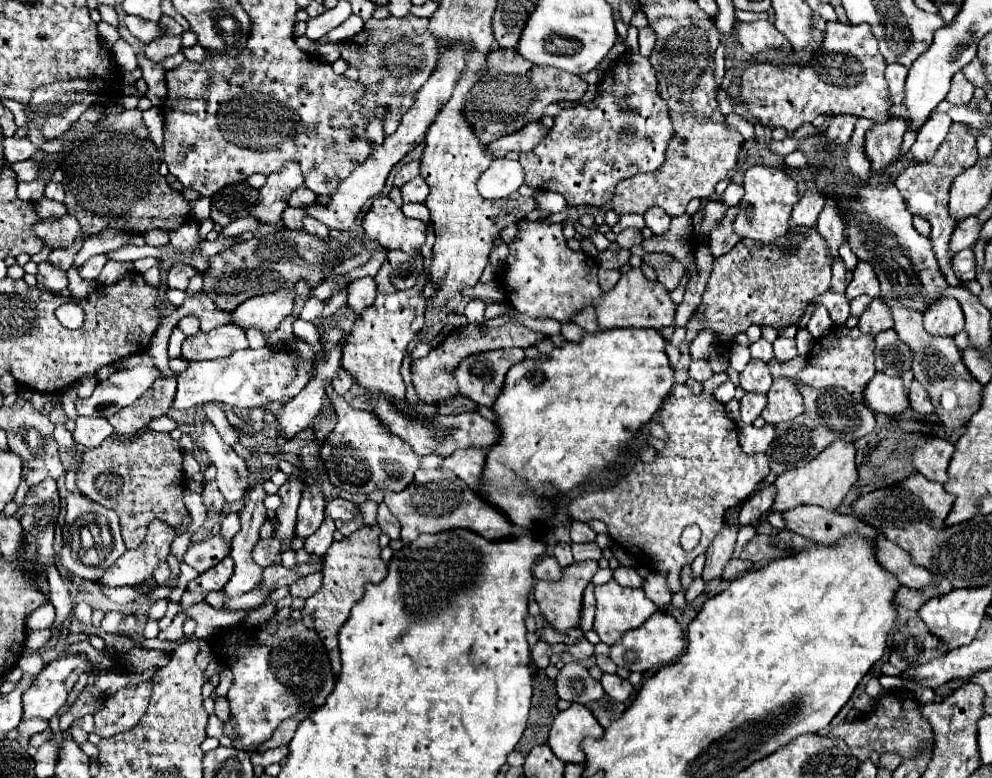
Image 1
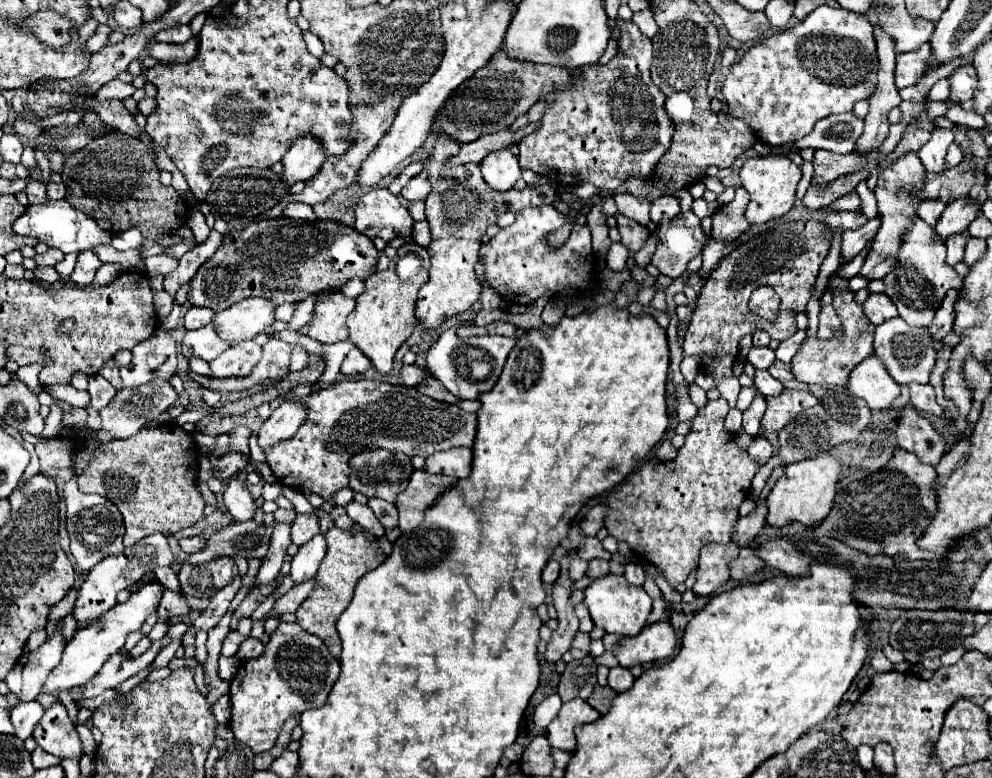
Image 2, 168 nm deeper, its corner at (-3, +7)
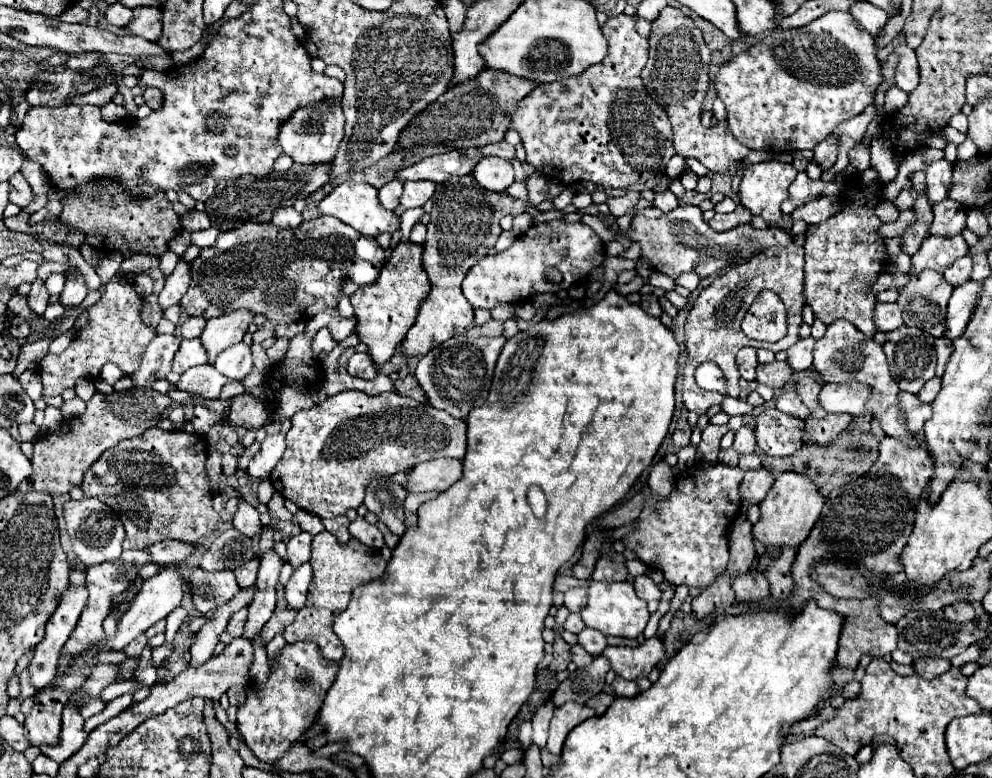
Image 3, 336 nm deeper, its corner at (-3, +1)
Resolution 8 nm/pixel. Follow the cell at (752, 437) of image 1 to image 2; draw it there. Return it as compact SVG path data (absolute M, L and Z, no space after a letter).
M755 436L753 442L751 442L751 446L749 446L749 450L747 450L747 454L749 454L757 464L763 466L763 464L771 458L771 454L773 454L773 446L769 444L767 438L763 438L763 436Z

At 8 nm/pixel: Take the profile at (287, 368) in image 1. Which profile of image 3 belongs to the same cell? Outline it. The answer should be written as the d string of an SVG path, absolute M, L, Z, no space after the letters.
M235 344L231 348L227 348L225 352L221 352L215 360L215 366L219 372L223 372L223 376L231 378L231 380L243 380L245 376L251 374L253 370L253 356L251 356L251 348L241 344Z

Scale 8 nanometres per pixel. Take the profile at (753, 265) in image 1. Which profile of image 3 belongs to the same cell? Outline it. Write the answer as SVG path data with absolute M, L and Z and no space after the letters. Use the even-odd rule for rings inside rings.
M791 242L787 246L771 246L765 252L755 254L751 260L733 266L729 272L715 278L693 302L693 308L689 310L687 322L685 322L685 348L687 348L687 360L683 368L683 402L689 410L697 414L705 414L709 406L721 404L723 394L721 392L705 392L695 384L693 372L701 362L713 362L721 368L721 372L727 378L727 394L739 396L739 370L735 364L735 356L743 346L753 348L767 348L771 352L789 350L799 340L799 326L803 324L803 306L805 306L805 292L803 292L803 246L797 242ZM761 290L773 290L785 304L787 310L787 336L777 342L759 342L745 336L741 330L741 320L745 312L749 310L749 304L755 300L755 296Z

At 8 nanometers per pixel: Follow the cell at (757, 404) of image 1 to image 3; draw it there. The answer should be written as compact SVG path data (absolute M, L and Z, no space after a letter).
M741 426L735 434L735 444L733 448L739 452L739 454L747 454L747 452L755 452L757 448L757 440L755 440L755 428L753 426Z

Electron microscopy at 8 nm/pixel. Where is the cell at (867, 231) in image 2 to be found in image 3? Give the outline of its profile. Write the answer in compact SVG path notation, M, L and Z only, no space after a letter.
M905 210L905 212L901 212L901 216L897 218L897 222L883 222L883 224L879 226L879 234L881 234L883 238L901 236L903 230L907 228L907 224L909 224L911 220L915 220L915 214L913 214L911 210Z

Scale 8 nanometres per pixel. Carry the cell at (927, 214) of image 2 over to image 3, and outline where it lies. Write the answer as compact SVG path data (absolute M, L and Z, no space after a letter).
M941 200L933 204L933 222L929 226L931 234L953 236L965 228L965 208L953 200Z

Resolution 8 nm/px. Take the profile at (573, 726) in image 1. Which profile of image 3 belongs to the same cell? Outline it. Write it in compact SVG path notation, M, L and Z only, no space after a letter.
M567 702L555 710L555 716L549 726L549 738L547 738L547 750L551 754L561 754L563 744L567 734L587 718L593 718L595 712L589 706L577 704L577 702Z

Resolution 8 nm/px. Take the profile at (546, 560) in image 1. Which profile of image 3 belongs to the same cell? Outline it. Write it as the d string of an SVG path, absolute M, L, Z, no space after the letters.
M557 574L555 582L553 582L553 590L555 590L555 592L567 592L567 588L573 588L573 584L583 584L583 582L577 580L577 578L573 578L573 576Z

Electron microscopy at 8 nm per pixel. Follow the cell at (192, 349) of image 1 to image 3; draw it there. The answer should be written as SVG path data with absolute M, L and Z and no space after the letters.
M199 338L183 340L181 348L179 348L177 356L175 356L175 362L173 362L173 372L183 374L185 370L189 370L189 368L193 368L197 364L209 364L207 350L203 348Z

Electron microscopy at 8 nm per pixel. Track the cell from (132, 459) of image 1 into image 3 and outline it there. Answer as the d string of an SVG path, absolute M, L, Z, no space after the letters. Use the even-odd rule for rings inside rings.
M149 428L143 436L103 452L85 472L81 490L87 498L99 498L119 514L127 532L123 550L145 550L167 538L195 544L219 522L219 514L211 506L213 496L205 476L205 448L205 438L199 434ZM145 490L153 492L153 500L139 496Z

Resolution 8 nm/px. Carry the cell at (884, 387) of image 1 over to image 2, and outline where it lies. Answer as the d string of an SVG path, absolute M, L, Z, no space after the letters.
M873 354L851 370L847 390L855 398L863 398L871 410L891 408L893 400L901 394L899 384L887 374L883 362L879 362Z

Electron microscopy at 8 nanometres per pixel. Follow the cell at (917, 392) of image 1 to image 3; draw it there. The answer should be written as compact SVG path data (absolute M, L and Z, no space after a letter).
M901 392L899 400L901 400L901 408L905 412L905 418L907 418L907 428L911 428L911 432L919 434L923 430L923 424L933 416L931 404L921 402L911 392Z

